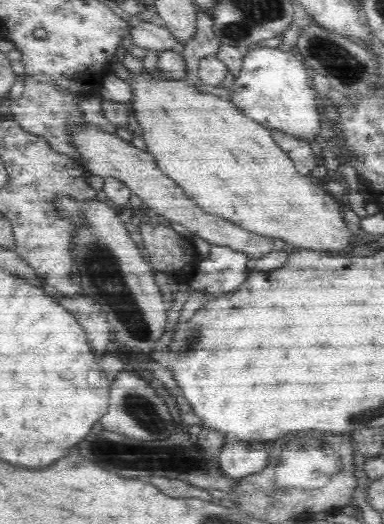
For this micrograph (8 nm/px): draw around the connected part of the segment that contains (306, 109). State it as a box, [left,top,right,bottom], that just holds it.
[229,47,322,141]

